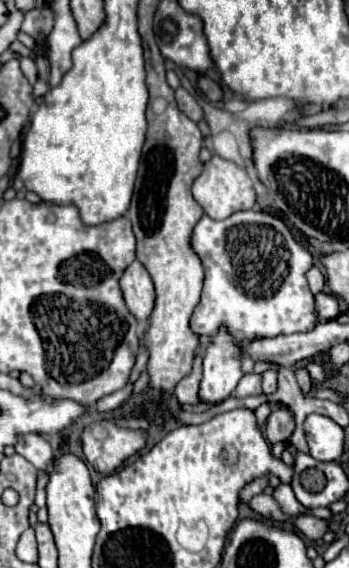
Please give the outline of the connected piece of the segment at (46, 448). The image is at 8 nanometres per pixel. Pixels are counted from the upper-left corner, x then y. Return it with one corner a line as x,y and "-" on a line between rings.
28,433
18,437
16,443
16,453
20,453
24,459
28,459
38,471
46,469
50,459
52,459
52,449
46,439
42,439
36,433

